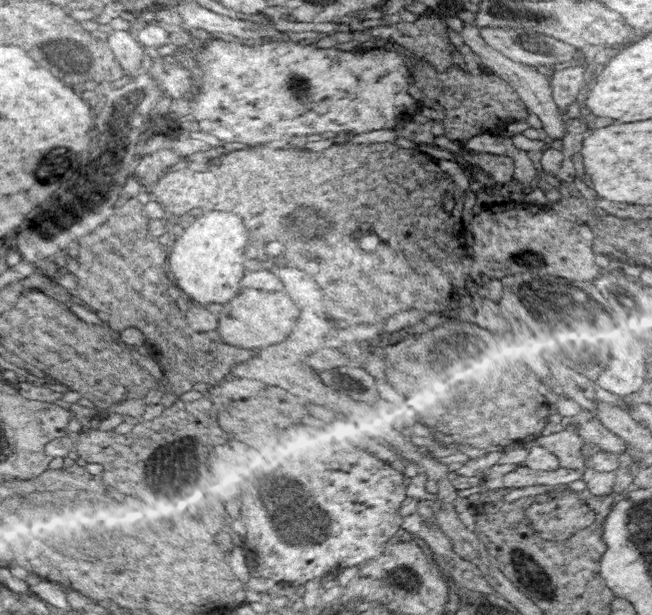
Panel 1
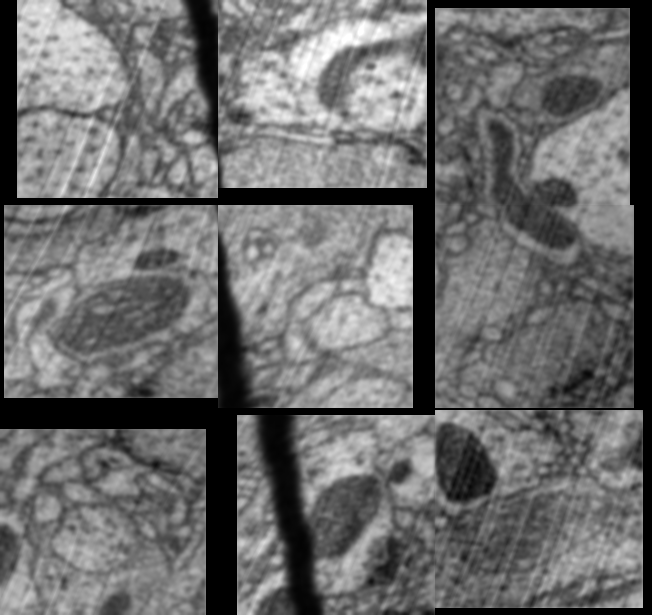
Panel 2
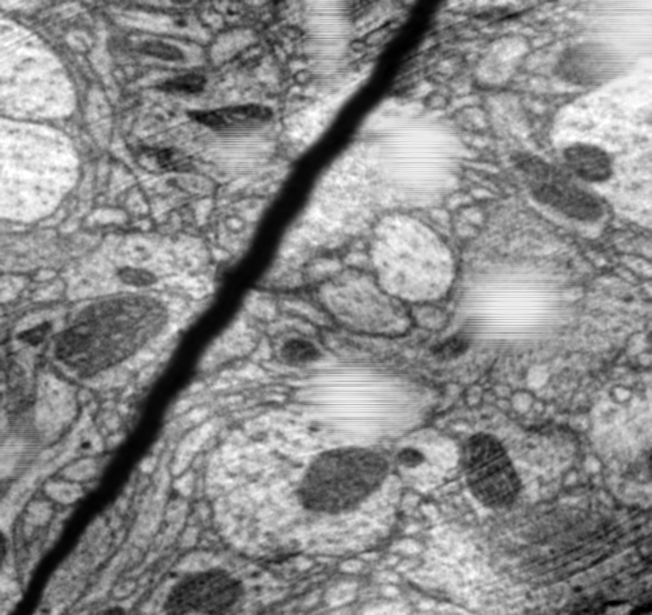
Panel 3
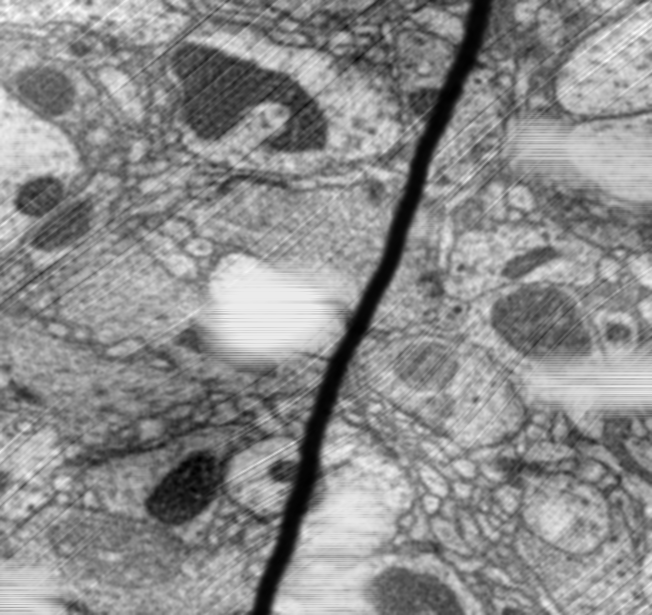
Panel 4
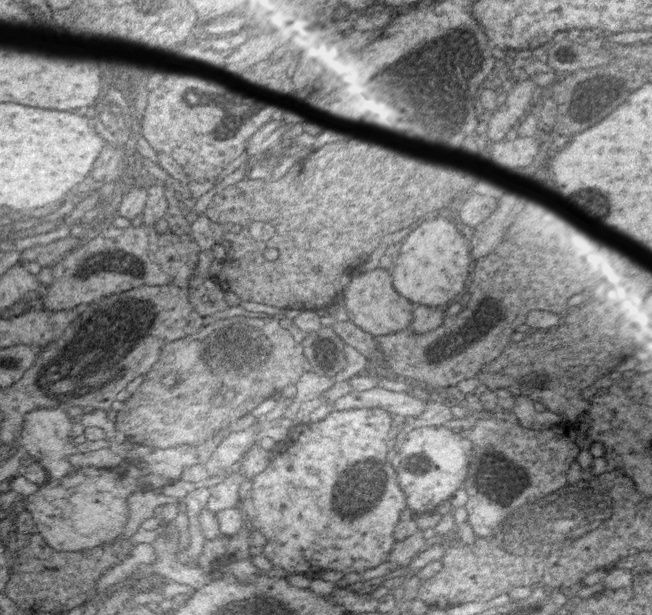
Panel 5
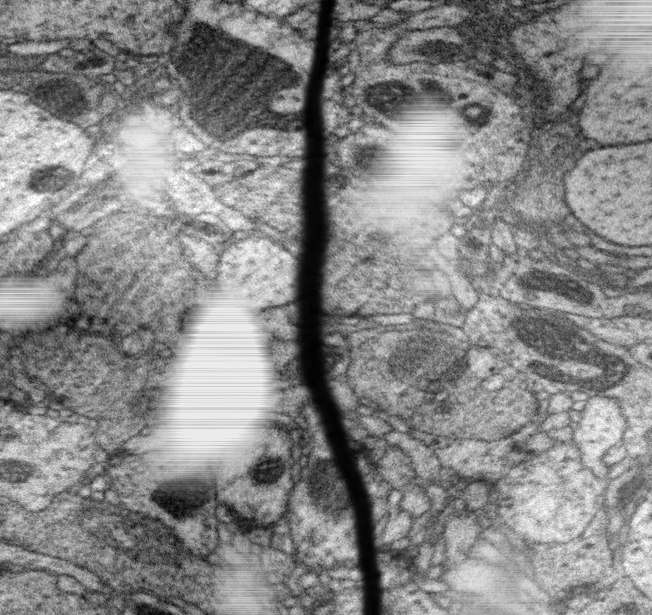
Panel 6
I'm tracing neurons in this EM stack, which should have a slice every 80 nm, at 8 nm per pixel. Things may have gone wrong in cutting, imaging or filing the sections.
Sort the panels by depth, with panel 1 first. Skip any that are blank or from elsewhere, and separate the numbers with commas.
1, 2, 3, 4, 5, 6

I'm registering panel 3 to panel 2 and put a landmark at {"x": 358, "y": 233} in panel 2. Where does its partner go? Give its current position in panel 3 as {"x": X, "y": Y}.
{"x": 352, "y": 206}

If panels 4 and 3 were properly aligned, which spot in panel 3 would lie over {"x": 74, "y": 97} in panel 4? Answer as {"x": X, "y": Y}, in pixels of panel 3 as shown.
{"x": 558, "y": 74}

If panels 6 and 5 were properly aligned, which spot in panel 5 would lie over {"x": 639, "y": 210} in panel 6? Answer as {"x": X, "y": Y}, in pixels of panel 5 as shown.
{"x": 24, "y": 174}

